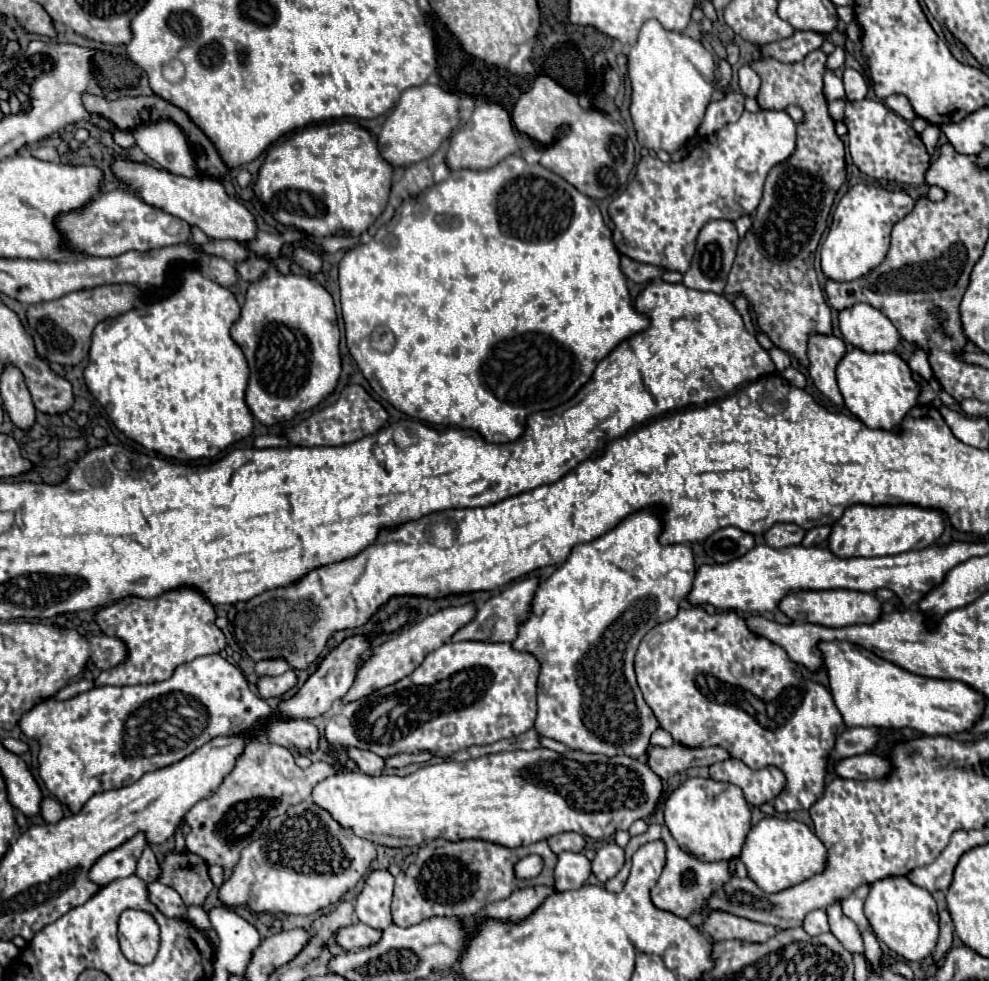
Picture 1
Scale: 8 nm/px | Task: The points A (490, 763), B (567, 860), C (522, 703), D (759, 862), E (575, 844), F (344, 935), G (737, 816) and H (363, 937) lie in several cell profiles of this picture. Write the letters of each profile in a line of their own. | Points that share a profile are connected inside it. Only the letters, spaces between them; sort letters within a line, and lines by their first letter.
A
B
C
D
E
F H
G

